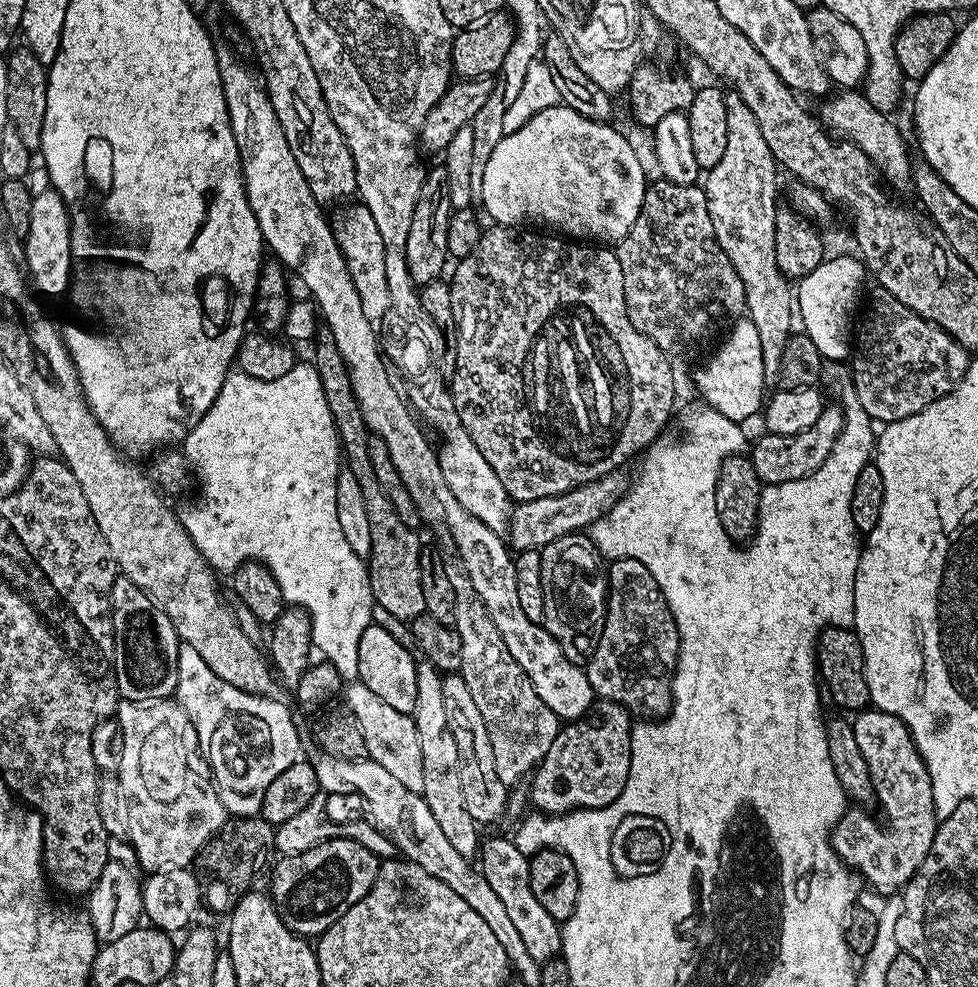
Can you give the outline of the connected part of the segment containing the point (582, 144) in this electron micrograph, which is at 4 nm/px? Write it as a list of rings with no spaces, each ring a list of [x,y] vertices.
[[[557,106],[542,110],[542,114],[534,114],[526,126],[505,134],[495,147],[482,177],[482,208],[488,211],[491,223],[524,226],[527,220],[545,220],[561,228],[556,230],[569,237],[599,242],[604,246],[629,239],[642,210],[646,179],[639,154],[632,149],[631,142],[611,126],[608,122],[583,117],[572,108]]]

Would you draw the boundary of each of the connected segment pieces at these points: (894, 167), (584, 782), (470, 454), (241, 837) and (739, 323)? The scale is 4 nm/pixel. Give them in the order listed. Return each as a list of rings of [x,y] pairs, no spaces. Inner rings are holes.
[[[844,90],[833,100],[825,99],[818,116],[821,121],[837,137],[849,140],[852,144],[857,144],[868,157],[872,159],[876,166],[876,171],[881,177],[884,176],[896,188],[908,188],[912,183],[913,157],[908,157],[908,148],[904,145],[904,136],[891,124],[889,117],[878,111],[867,95],[860,90]]]
[[[600,702],[579,720],[565,723],[531,773],[530,804],[537,813],[559,816],[578,808],[605,808],[622,794],[630,774],[634,717],[621,704]]]
[[[428,408],[422,415],[422,420],[429,429],[436,428],[438,435],[444,439],[444,445],[439,445],[438,455],[442,466],[442,478],[446,478],[446,486],[450,486],[450,494],[458,498],[458,506],[466,510],[478,522],[482,522],[490,530],[504,534],[508,530],[508,521],[512,519],[514,501],[509,496],[506,486],[498,482],[498,474],[482,458],[482,450],[474,446],[474,438],[466,434],[466,426],[462,426],[462,418],[454,410],[439,412],[436,408]]]
[[[238,816],[225,820],[206,842],[206,846],[202,846],[194,861],[195,871],[206,885],[207,903],[209,900],[224,910],[231,909],[233,903],[255,885],[252,883],[256,880],[256,872],[263,870],[268,851],[271,853],[275,847],[276,829],[263,816]]]
[[[741,318],[731,325],[732,333],[720,344],[720,349],[708,360],[708,368],[704,368],[696,376],[696,388],[700,391],[699,399],[712,407],[716,416],[725,416],[737,422],[745,422],[752,415],[761,411],[766,400],[764,383],[764,367],[762,366],[762,342],[758,339],[758,326],[747,318]]]

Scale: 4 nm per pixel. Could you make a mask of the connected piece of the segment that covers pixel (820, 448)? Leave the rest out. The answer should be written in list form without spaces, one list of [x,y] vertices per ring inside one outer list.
[[[828,404],[819,415],[818,421],[798,435],[763,433],[764,436],[760,437],[754,448],[752,446],[750,450],[750,459],[761,483],[778,485],[809,476],[829,457],[843,425],[843,409],[839,405]]]

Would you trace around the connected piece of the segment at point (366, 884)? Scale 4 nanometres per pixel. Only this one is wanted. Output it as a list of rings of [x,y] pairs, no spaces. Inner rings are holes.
[[[327,840],[302,854],[285,856],[272,872],[270,895],[282,922],[305,938],[318,938],[370,890],[381,861],[353,840]]]

